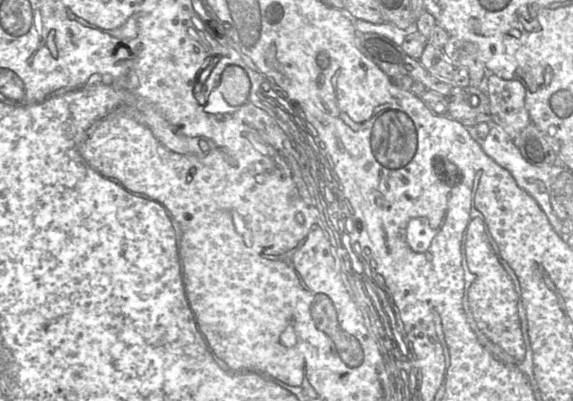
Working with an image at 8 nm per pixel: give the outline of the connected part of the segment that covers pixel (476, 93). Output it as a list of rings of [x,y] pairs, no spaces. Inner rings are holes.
[[[453,86],[448,99],[448,116],[465,127],[491,122],[490,99],[483,86]]]

